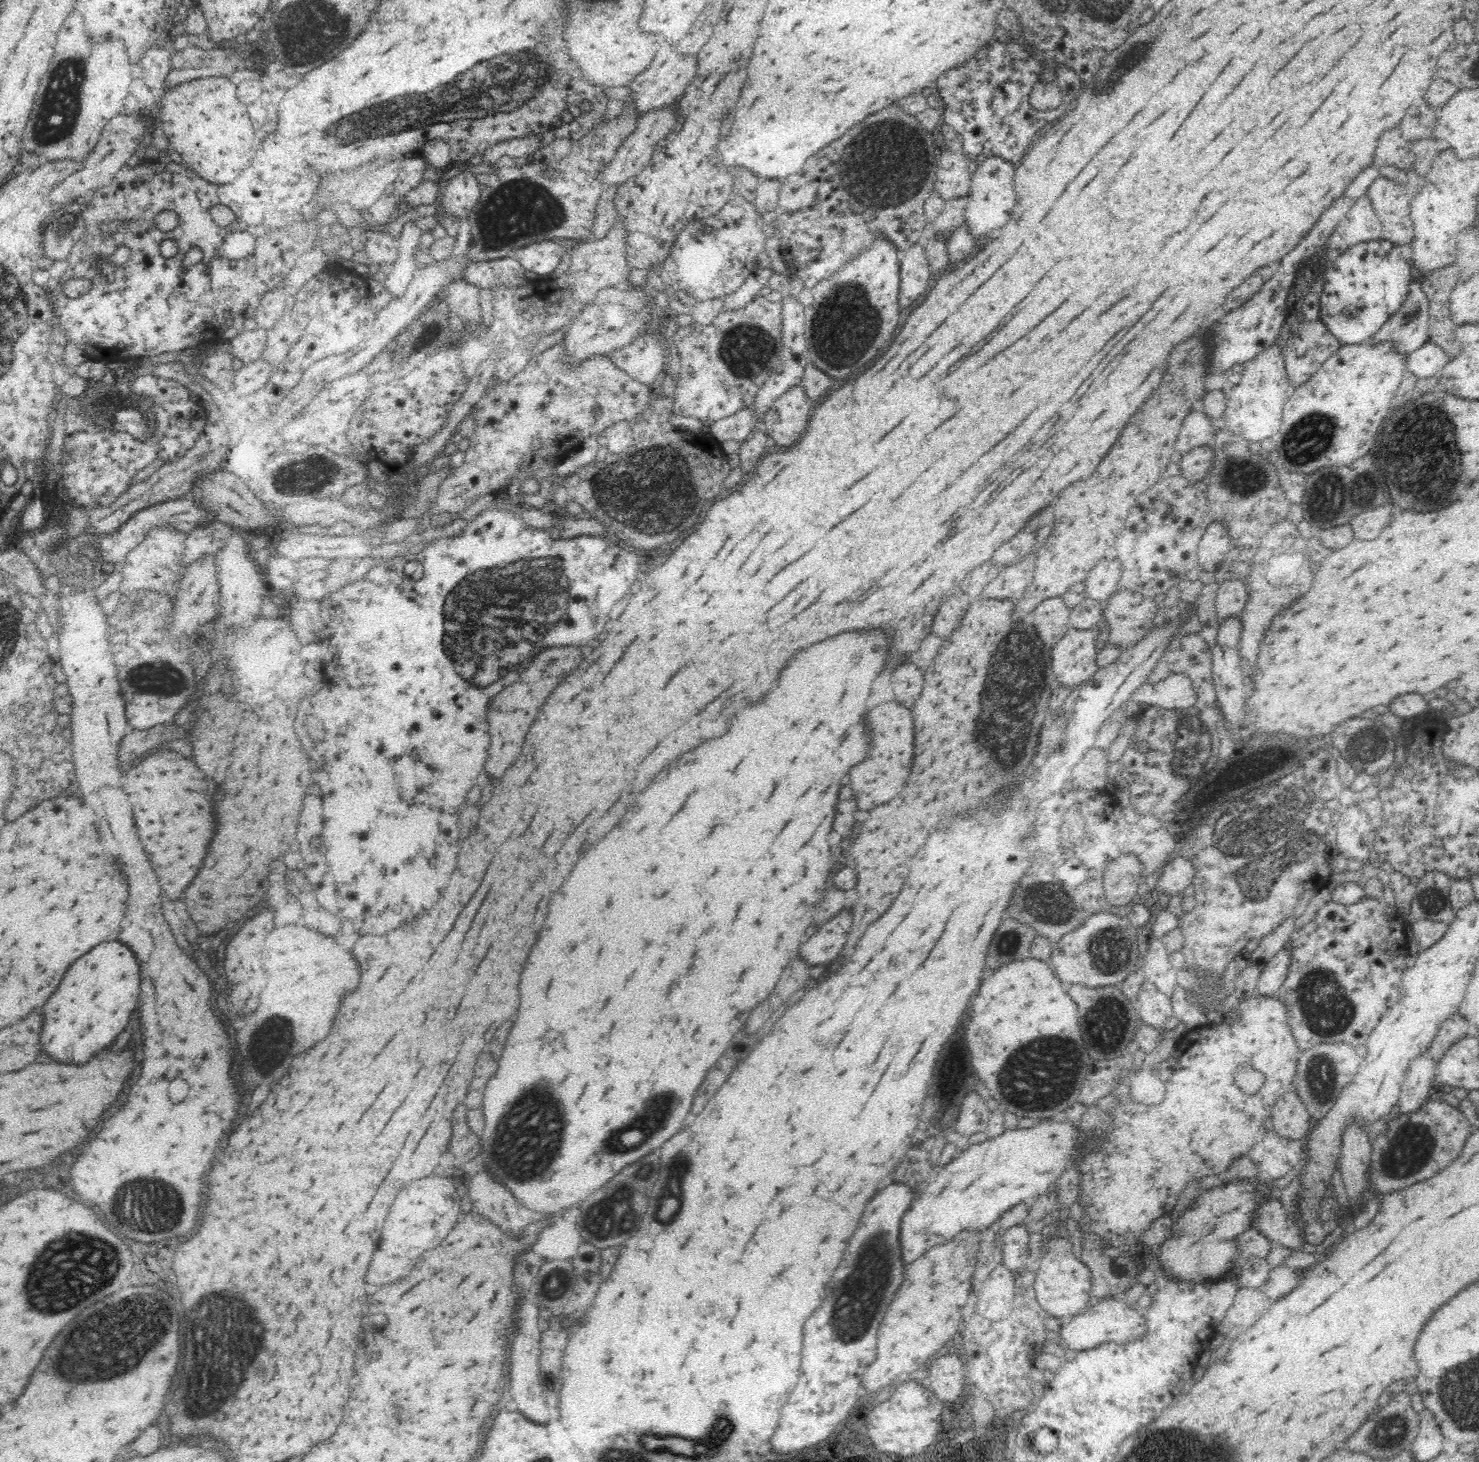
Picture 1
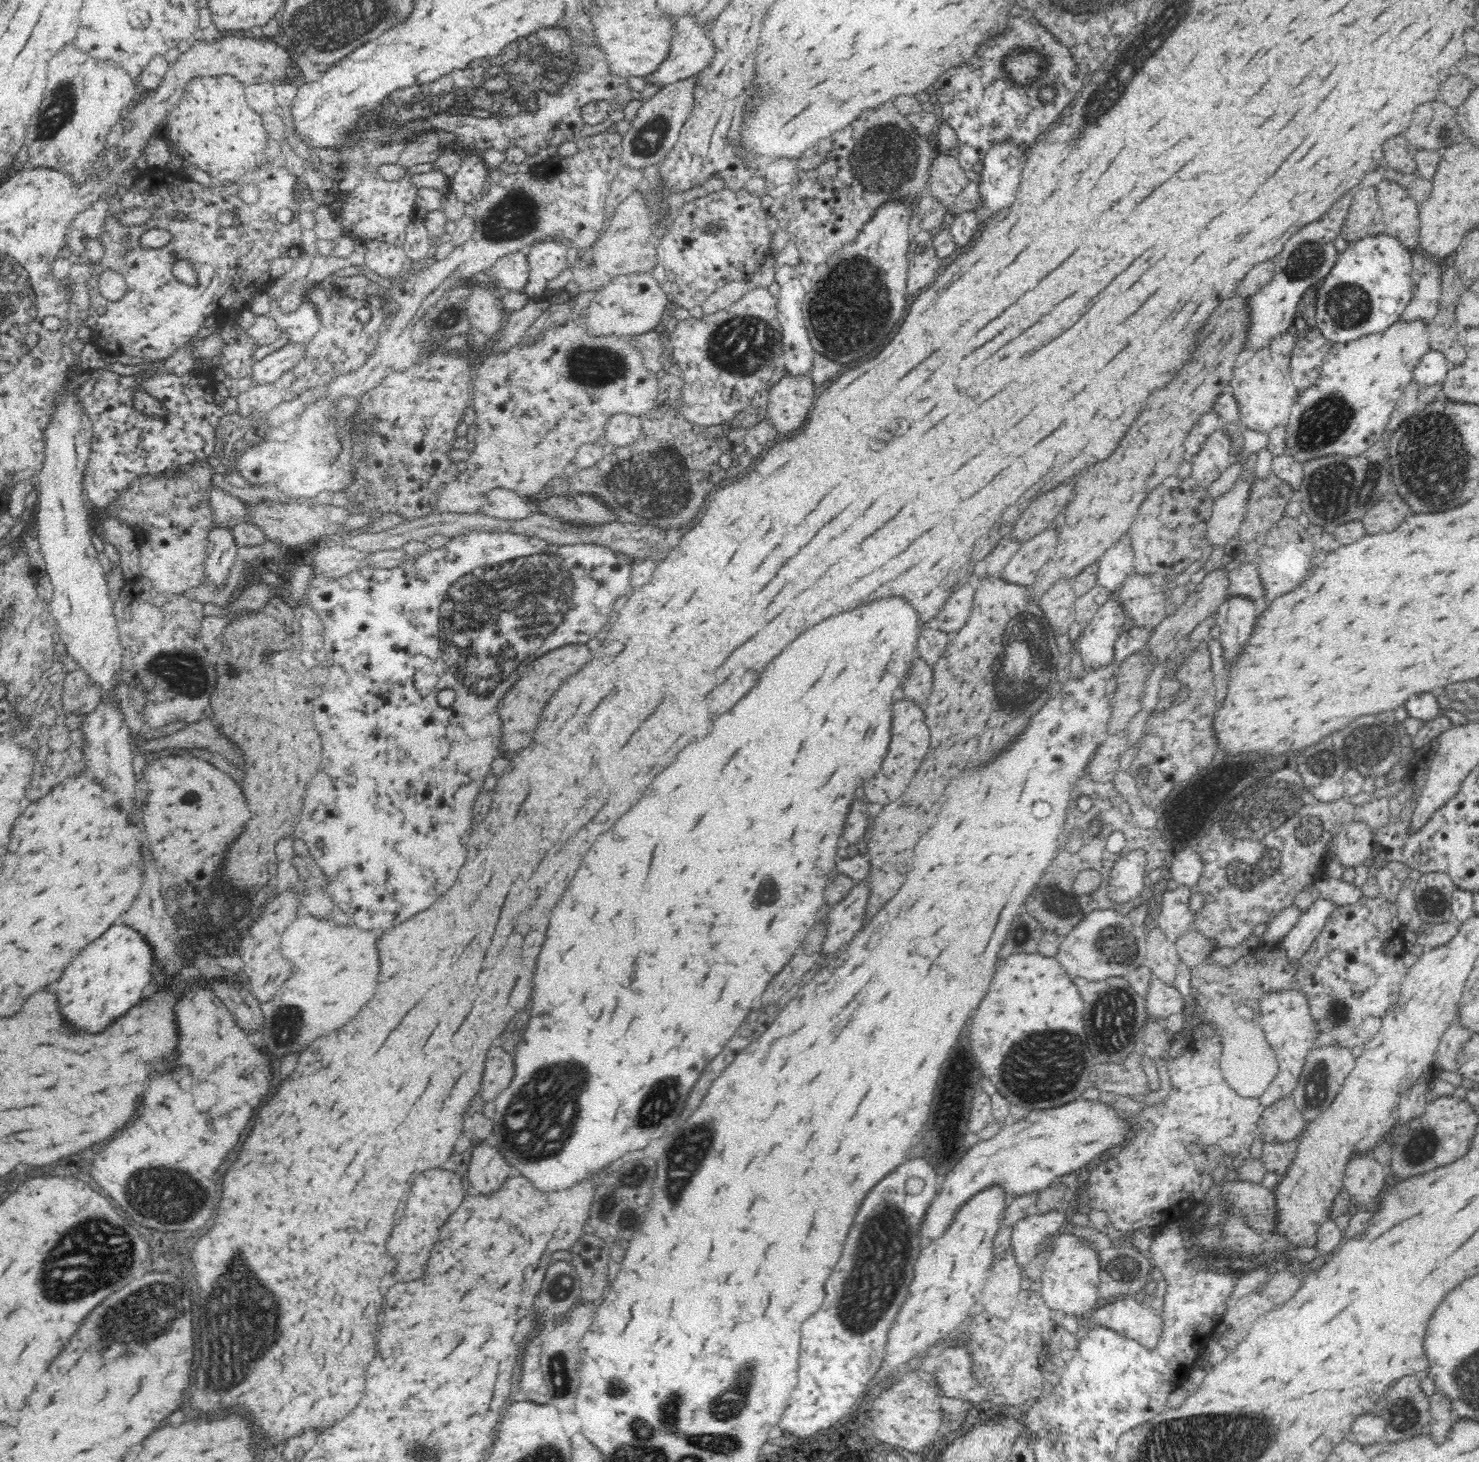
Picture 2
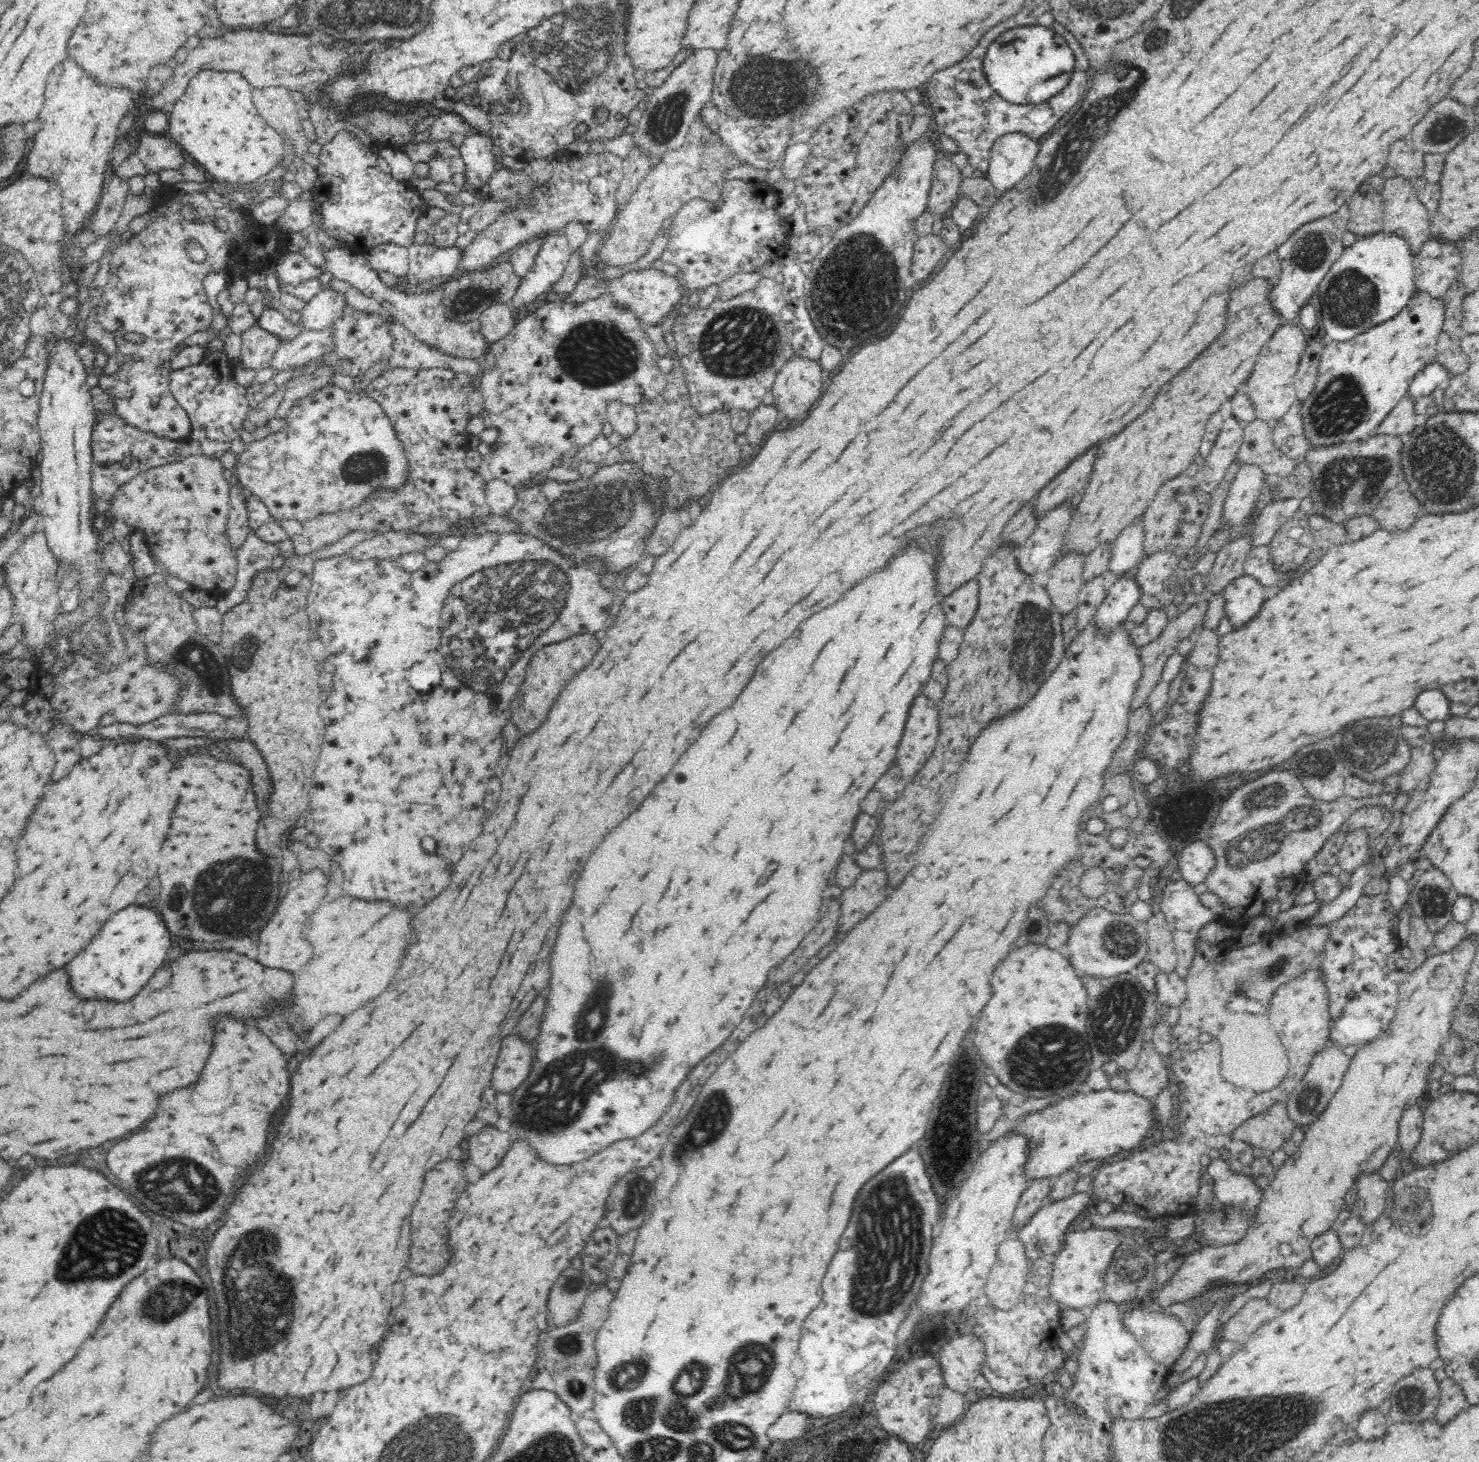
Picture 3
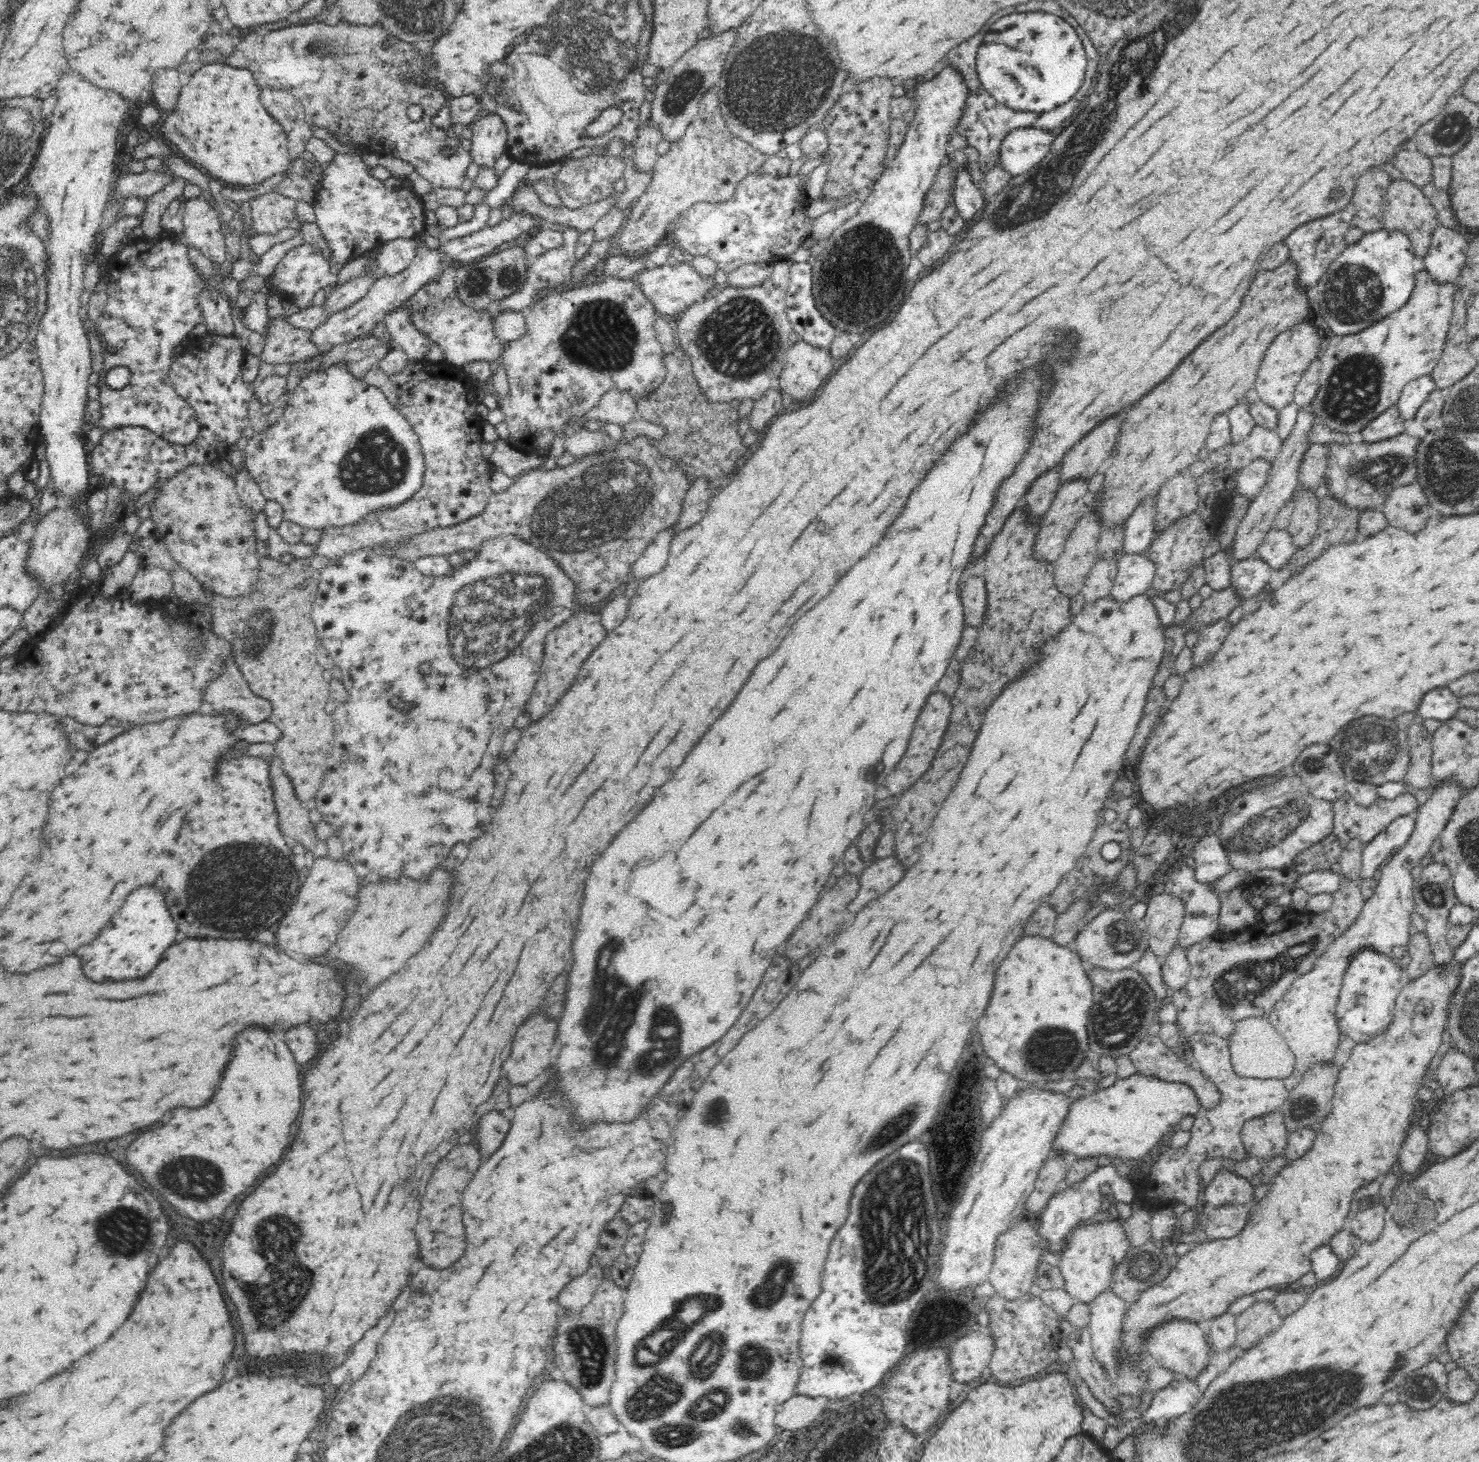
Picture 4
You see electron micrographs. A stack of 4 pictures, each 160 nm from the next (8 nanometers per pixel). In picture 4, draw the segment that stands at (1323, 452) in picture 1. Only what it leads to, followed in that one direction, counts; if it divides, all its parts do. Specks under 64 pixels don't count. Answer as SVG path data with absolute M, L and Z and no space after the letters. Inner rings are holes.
M1419 268L1415 274L1414 292L1403 308L1356 334L1343 337L1332 335L1319 359L1319 388L1310 406L1317 423L1334 433L1360 434L1374 418L1399 401L1401 392L1408 383L1431 374L1443 354L1458 287L1455 283L1437 284L1428 271Z

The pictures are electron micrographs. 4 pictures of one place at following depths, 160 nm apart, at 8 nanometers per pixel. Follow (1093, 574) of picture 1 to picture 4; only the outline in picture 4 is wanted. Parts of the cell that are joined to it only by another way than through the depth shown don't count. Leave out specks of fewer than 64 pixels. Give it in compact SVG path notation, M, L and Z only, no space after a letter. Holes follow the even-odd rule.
M1155 497L1145 498L1124 522L1122 555L1146 554L1152 541L1158 536L1154 528L1155 516Z

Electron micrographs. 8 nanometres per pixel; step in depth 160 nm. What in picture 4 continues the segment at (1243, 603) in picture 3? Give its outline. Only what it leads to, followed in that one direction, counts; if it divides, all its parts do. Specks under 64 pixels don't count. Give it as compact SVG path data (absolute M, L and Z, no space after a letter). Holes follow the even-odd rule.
M1256 558L1234 564L1231 568L1230 586L1234 589L1238 602L1243 605L1264 592L1270 580L1270 572L1270 566Z

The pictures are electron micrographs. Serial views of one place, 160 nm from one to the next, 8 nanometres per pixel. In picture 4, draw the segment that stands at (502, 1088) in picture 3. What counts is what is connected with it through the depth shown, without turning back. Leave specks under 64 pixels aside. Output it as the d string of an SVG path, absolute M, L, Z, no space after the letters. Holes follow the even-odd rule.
M542 1014L532 1016L518 1028L510 1058L502 1064L510 1084L528 1084L540 1072L551 1067L550 1050L554 1046L555 1036L556 1021L546 1020Z

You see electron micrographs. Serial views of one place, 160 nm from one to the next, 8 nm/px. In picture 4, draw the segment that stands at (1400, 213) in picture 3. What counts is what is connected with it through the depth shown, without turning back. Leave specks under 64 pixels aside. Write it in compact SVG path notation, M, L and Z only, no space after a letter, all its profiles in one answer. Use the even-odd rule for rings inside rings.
M1397 175L1393 176L1384 195L1384 214L1382 217L1382 228L1389 231L1399 230L1408 235L1416 256L1424 256L1428 252L1431 234L1436 230L1439 222L1432 203L1417 185Z

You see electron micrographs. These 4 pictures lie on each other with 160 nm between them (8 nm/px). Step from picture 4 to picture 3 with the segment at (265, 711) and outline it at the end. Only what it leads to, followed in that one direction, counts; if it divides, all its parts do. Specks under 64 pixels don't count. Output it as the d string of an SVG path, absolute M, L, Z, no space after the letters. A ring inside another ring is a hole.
M158 577L138 580L132 586L131 598L128 598L126 602L124 613L128 630L144 639L146 643L148 664L152 668L164 669L166 673L172 673L179 678L180 690L178 690L178 700L174 702L170 712L186 715L192 713L216 713L225 717L242 714L242 708L238 706L238 703L232 697L230 676L227 673L226 661L224 661L220 644L212 643L206 635L200 632L193 615L191 615L195 608L178 599L175 594Z

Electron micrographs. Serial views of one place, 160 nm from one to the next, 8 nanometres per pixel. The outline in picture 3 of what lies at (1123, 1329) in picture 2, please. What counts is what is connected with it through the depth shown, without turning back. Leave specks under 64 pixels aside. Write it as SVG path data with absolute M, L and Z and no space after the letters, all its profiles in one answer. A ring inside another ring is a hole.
M1140 1303L1120 1316L1144 1350L1159 1364L1172 1365L1180 1357L1191 1337L1184 1321L1168 1311L1156 1311Z

